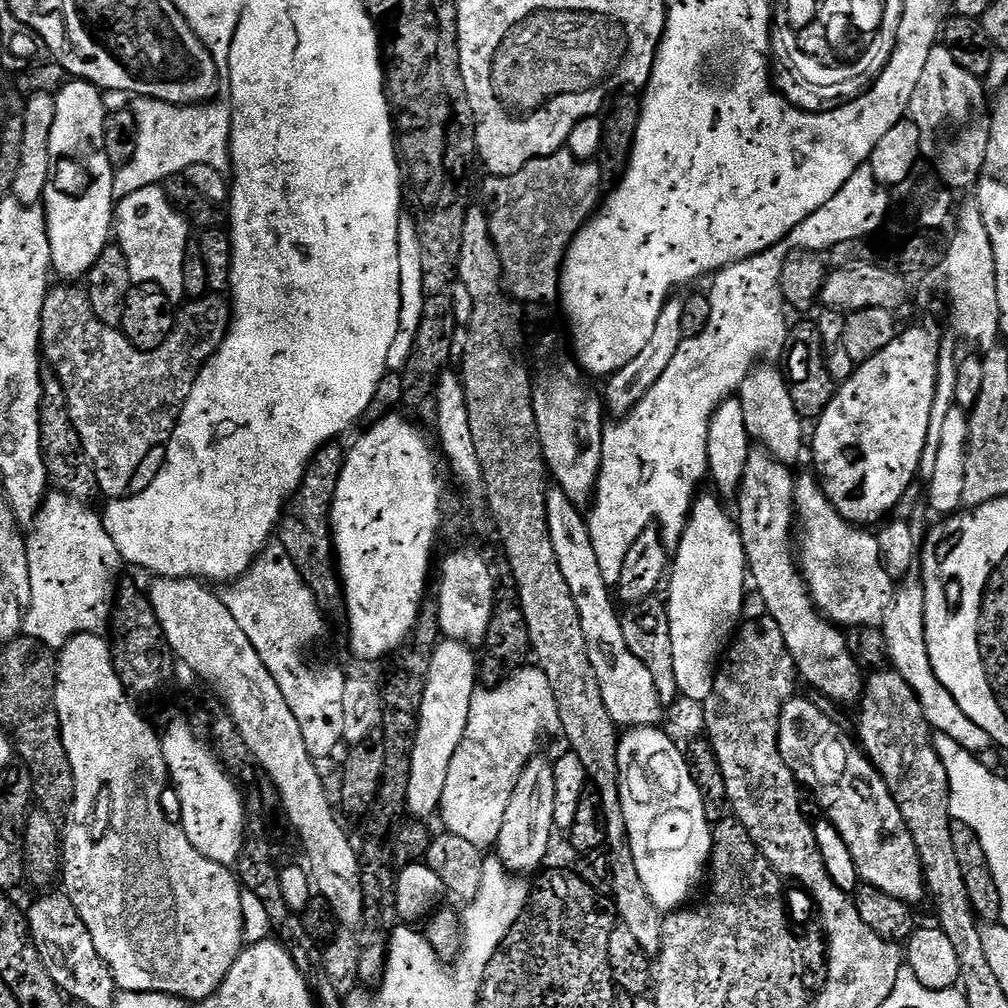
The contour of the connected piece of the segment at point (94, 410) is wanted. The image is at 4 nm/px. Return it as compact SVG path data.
M60 286L64 288L53 287L49 291L48 297L44 300L44 305L40 311L40 347L42 349L43 359L46 361L47 367L56 372L57 378L61 380L62 386L65 388L66 398L69 402L70 418L77 428L78 437L82 440L82 446L85 448L86 454L93 467L96 469L97 486L101 493L105 492L108 498L124 498L129 495L128 487L130 486L130 478L134 478L134 470L138 470L142 458L146 458L146 454L150 454L150 450L167 445L168 439L172 436L172 431L176 429L178 418L182 414L182 410L186 406L186 398L190 398L190 390L196 385L196 380L200 377L200 372L207 366L208 359L215 354L222 346L222 342L228 333L228 325L232 323L232 310L229 301L220 294L209 294L199 298L192 298L187 301L177 311L176 325L172 327L172 333L166 338L166 342L162 342L162 346L158 346L152 352L143 352L132 345L120 328L107 328L101 320L94 314L94 306L90 306L87 291L76 289L76 286Z

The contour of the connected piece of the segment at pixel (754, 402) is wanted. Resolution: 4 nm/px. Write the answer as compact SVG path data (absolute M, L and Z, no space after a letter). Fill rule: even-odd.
M764 362L752 369L742 382L738 397L742 404L743 417L748 435L757 445L768 449L774 459L792 466L800 455L806 452L805 421L794 406L794 398L790 398L788 381L785 373L771 368L771 363Z

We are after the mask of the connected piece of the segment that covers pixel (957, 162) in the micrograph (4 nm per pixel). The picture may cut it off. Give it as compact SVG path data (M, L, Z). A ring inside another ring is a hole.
M937 46L930 50L922 78L914 89L910 118L920 127L920 155L949 189L971 189L980 179L986 146L990 142L991 116L981 77L970 74L954 62L950 50Z

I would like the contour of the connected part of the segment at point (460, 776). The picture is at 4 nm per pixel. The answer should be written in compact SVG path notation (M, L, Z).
M525 666L501 684L484 686L476 691L470 702L470 722L466 722L464 740L458 746L458 754L454 754L454 762L450 762L450 774L446 774L446 790L442 794L438 813L439 819L444 819L443 827L458 838L466 838L466 842L474 842L474 846L481 850L491 849L499 838L499 830L502 829L506 808L510 806L519 775L537 755L540 735L551 724L553 727L559 723L554 690L550 690L550 682L538 666Z

